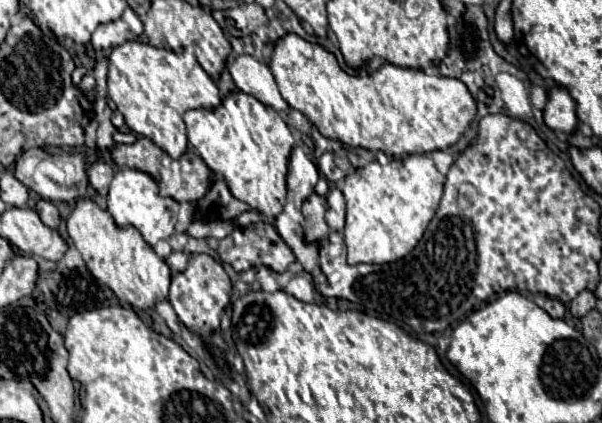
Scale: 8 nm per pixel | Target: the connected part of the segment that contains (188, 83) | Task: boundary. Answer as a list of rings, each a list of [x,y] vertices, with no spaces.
[[[128,41],[120,47],[116,47],[108,59],[108,95],[116,103],[118,111],[124,115],[126,125],[148,139],[152,139],[162,151],[166,151],[172,159],[178,159],[188,149],[188,137],[186,137],[186,125],[184,125],[184,113],[190,109],[208,109],[214,111],[222,103],[222,95],[216,87],[216,83],[208,77],[208,73],[200,67],[192,51],[170,51],[170,49],[158,49],[140,41]]]

